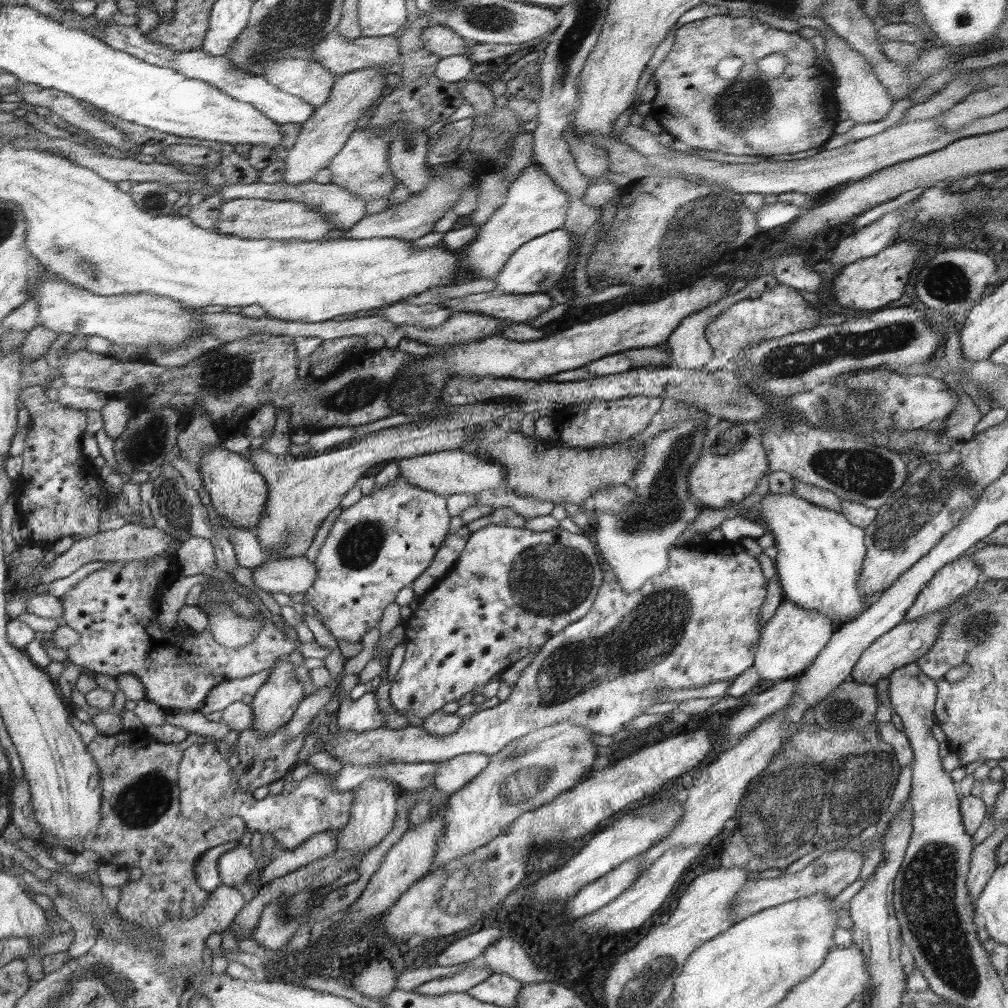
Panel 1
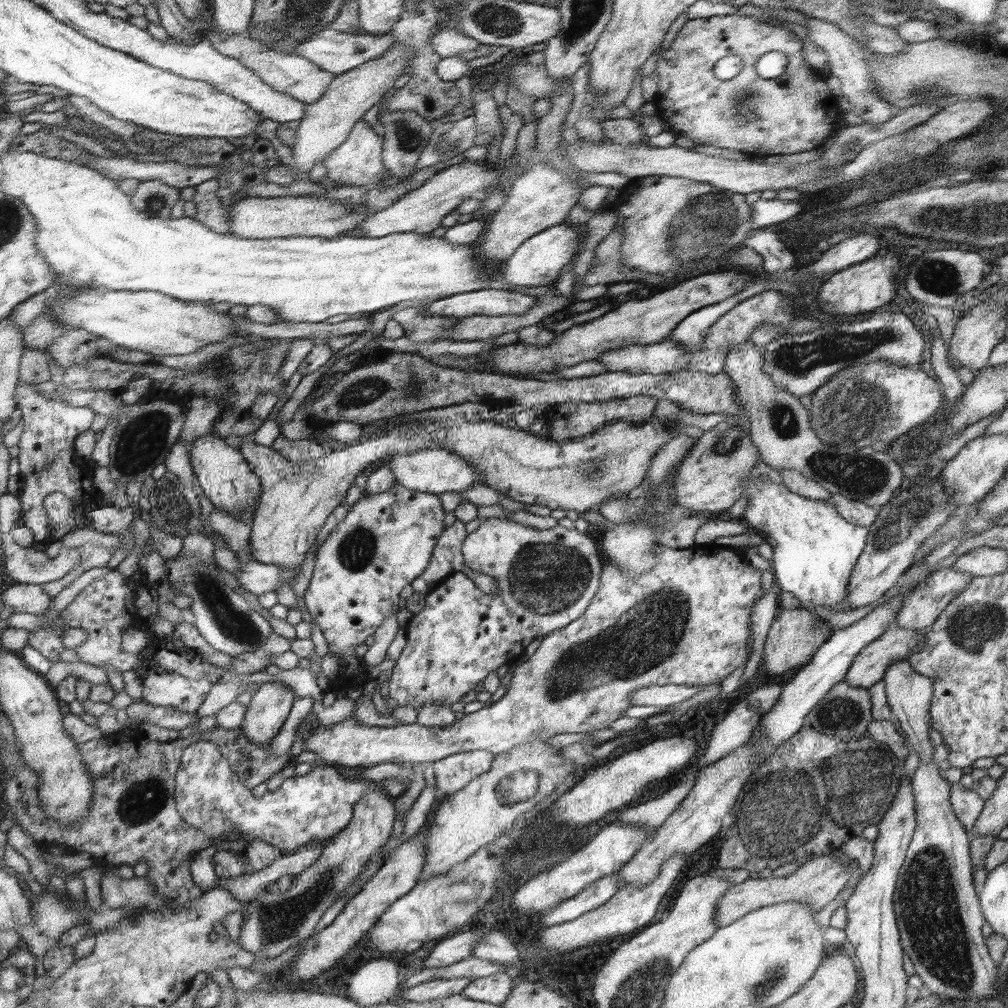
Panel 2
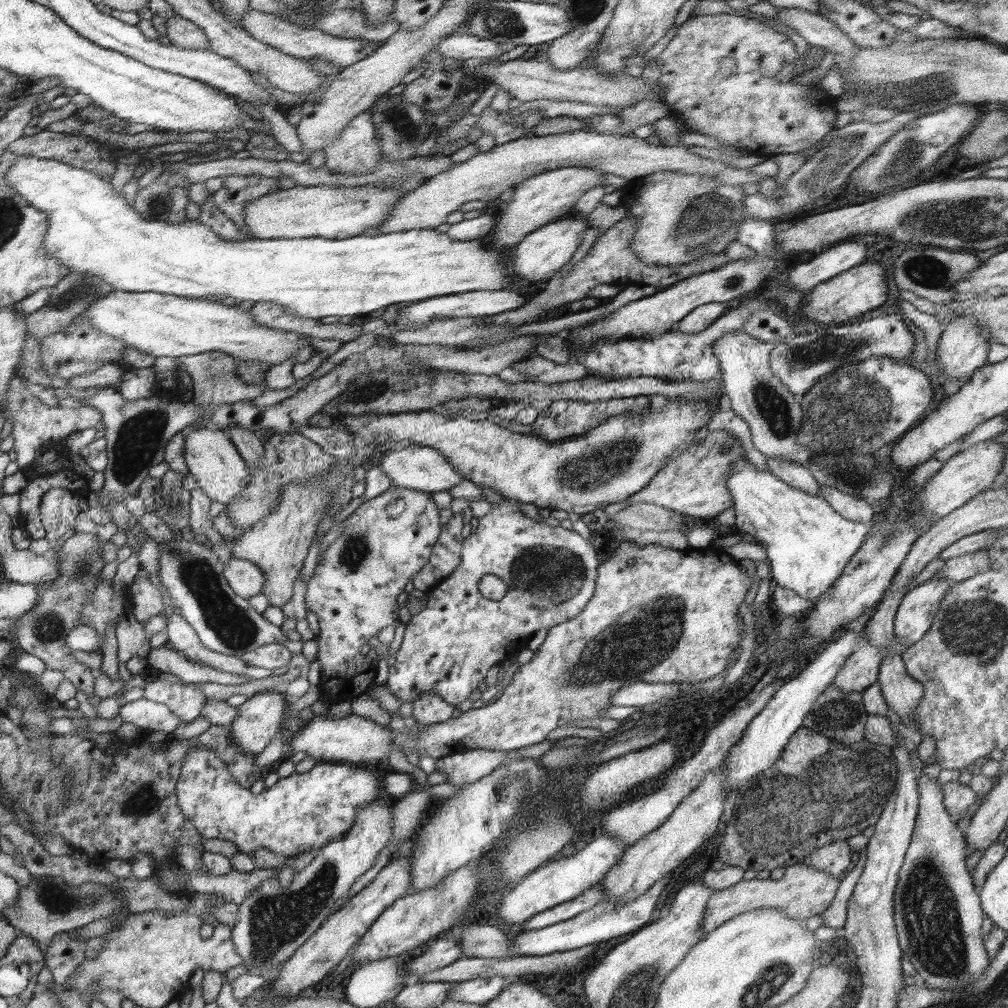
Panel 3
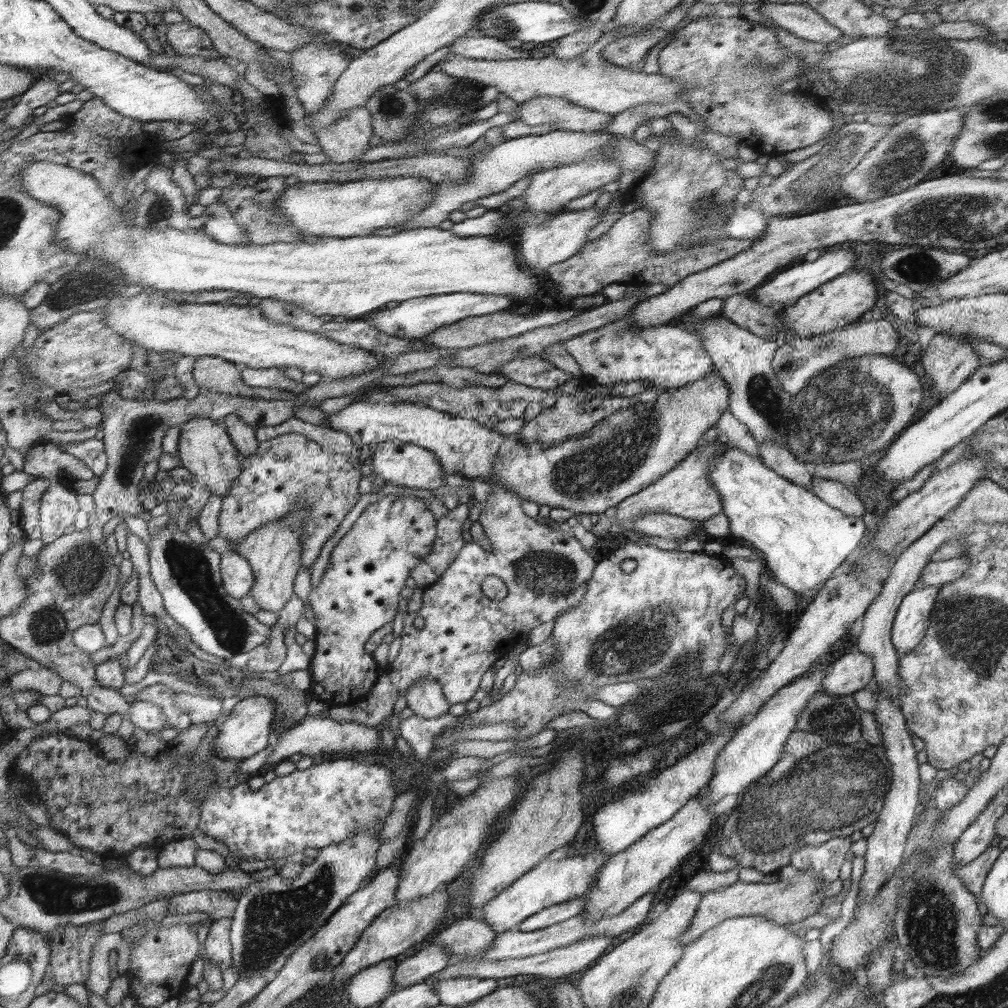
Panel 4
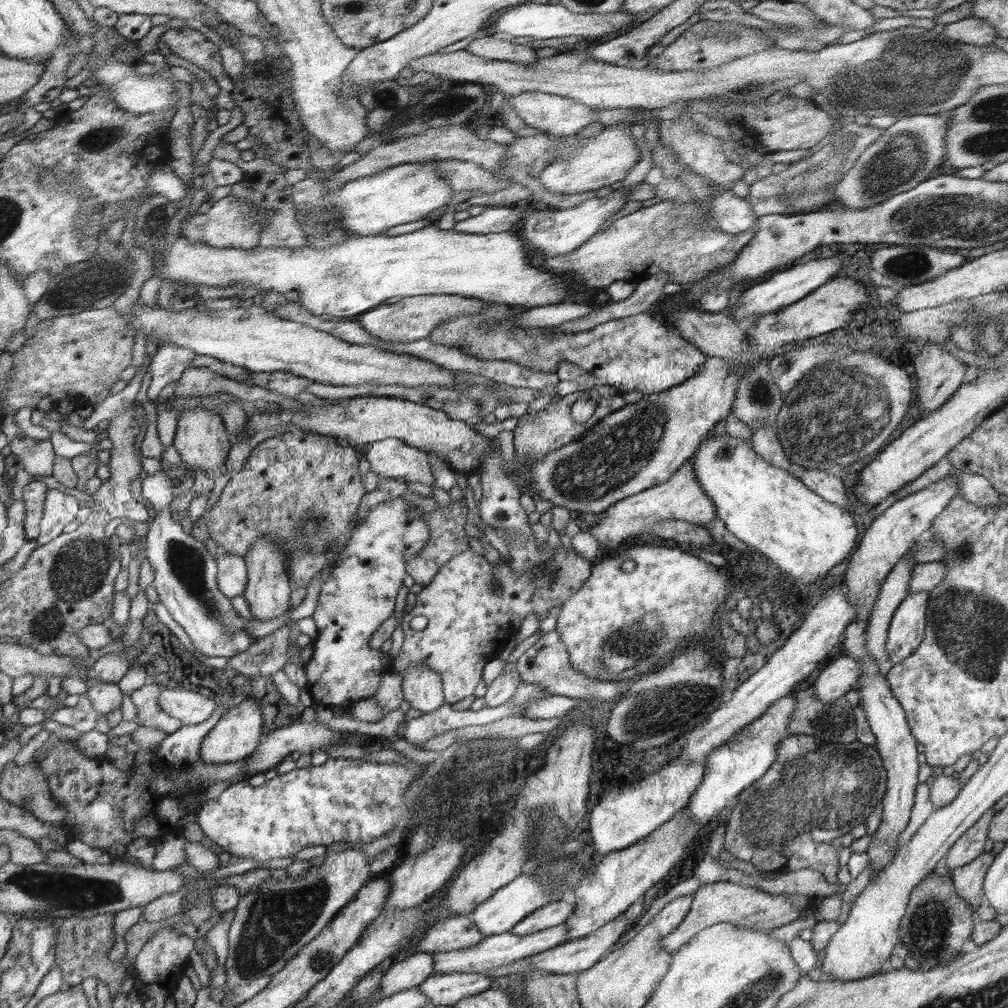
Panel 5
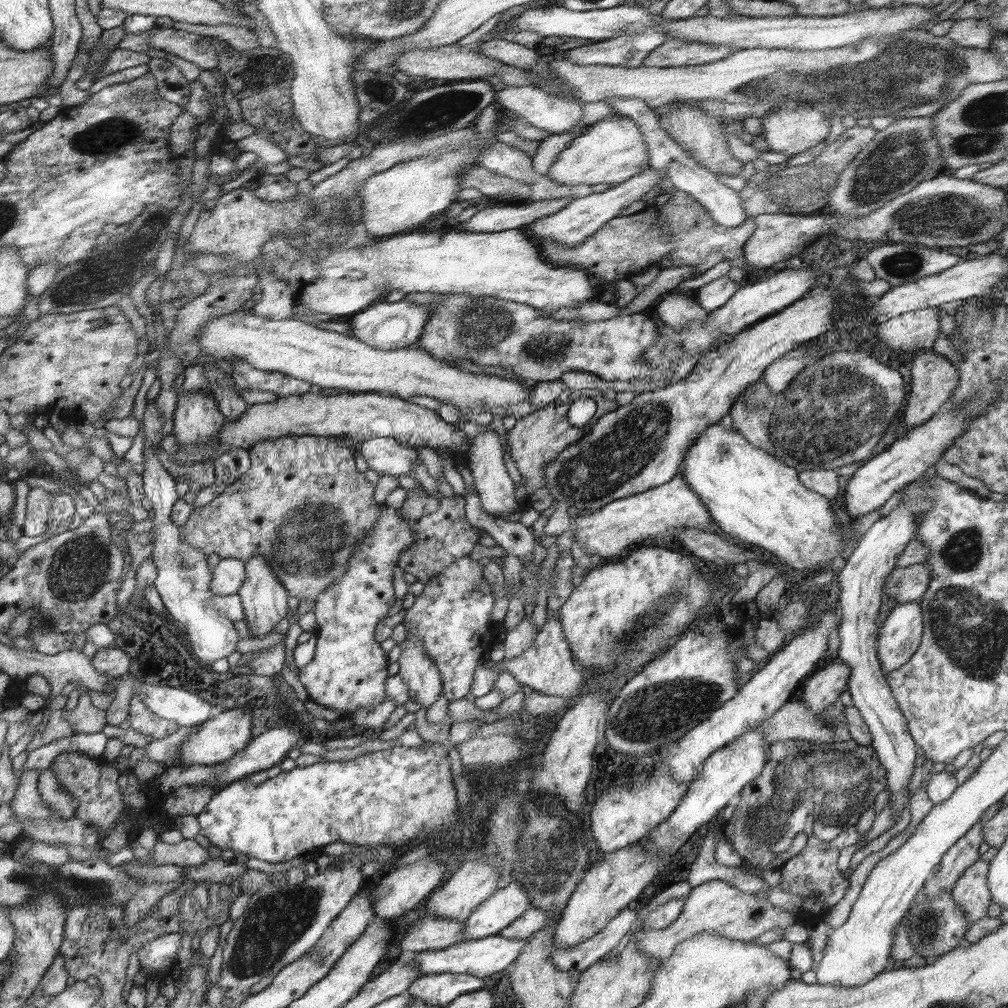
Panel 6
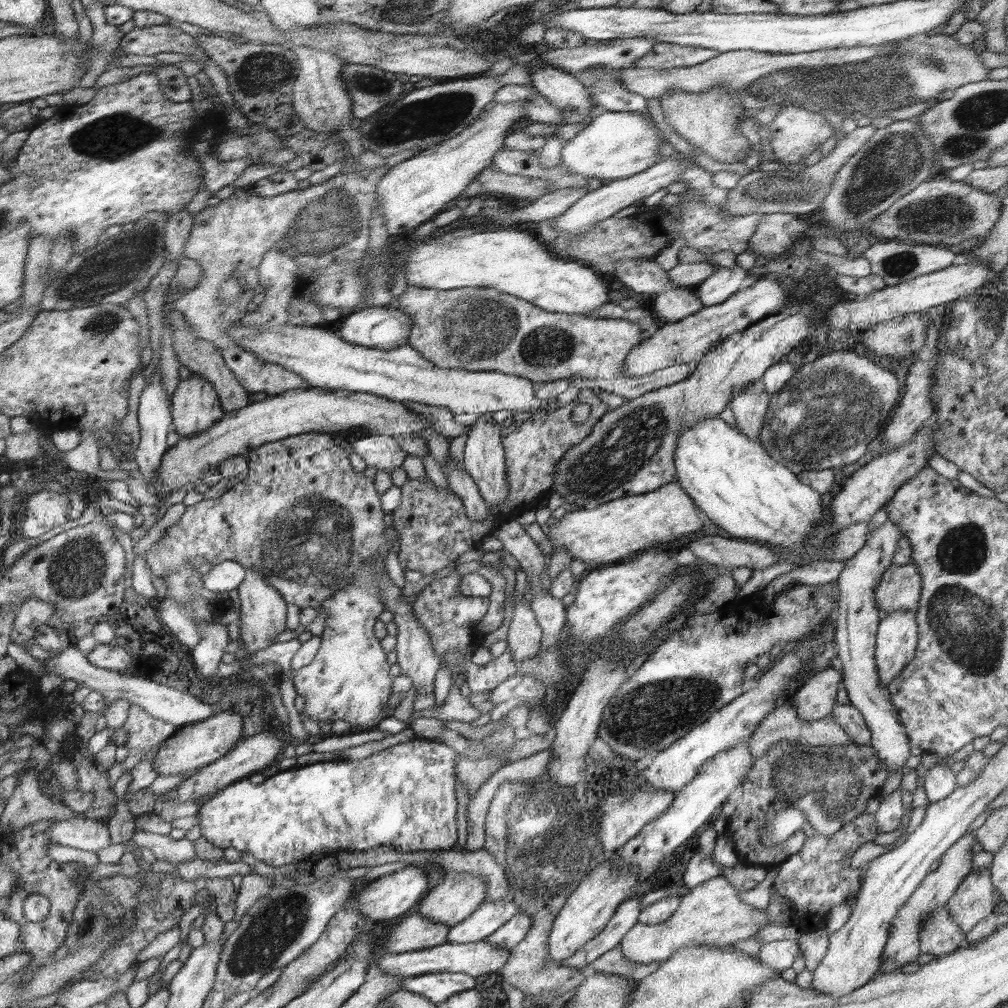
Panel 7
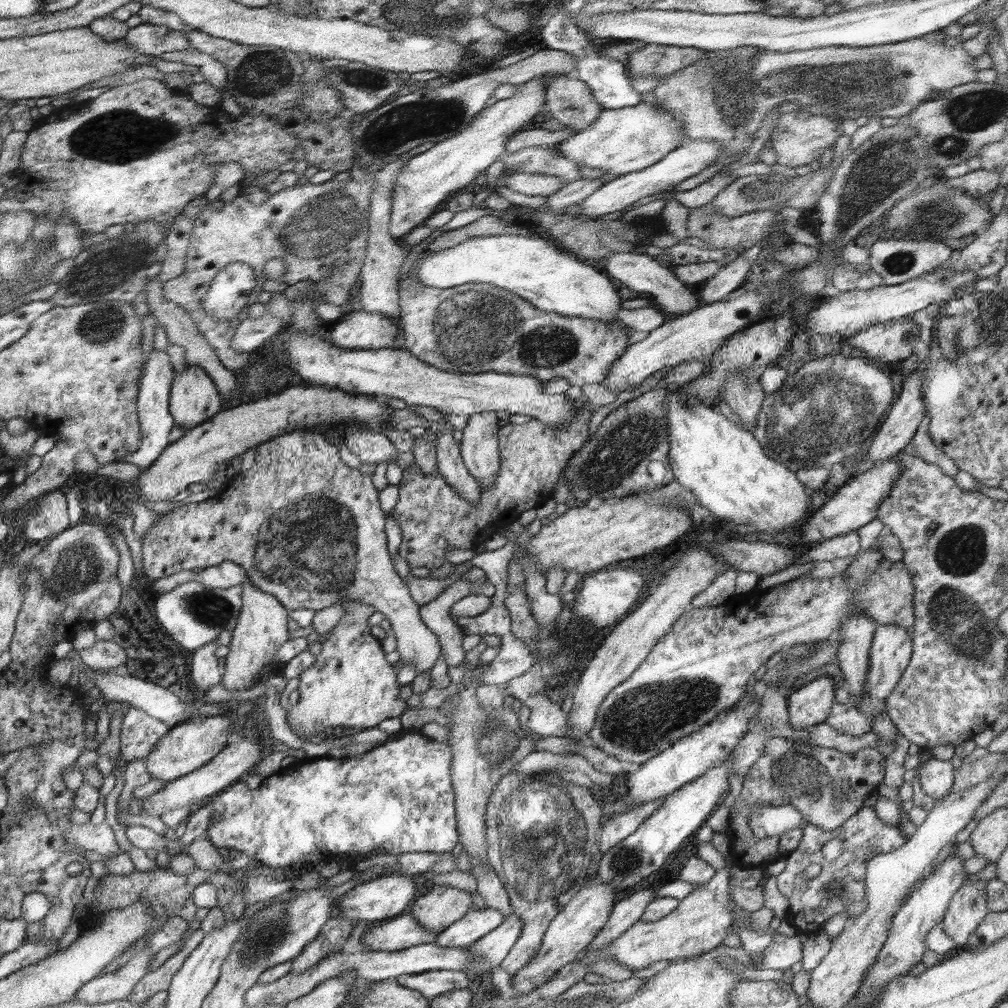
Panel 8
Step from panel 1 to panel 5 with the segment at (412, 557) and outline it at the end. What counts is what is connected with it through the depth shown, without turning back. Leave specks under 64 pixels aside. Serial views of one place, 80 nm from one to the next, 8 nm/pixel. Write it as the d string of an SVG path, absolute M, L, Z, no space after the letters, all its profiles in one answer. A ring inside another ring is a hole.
M400 497L377 505L368 511L366 518L355 524L349 543L343 550L343 556L330 566L330 574L322 582L318 606L312 616L318 634L312 640L312 658L303 669L306 671L307 680L305 688L317 704L347 709L357 702L375 698L376 689L384 674L384 664L381 649L370 648L370 638L378 630L378 626L394 614L396 596L408 575L407 558L422 552L423 546L430 541L430 529L427 520L420 520L420 512L416 508L410 508Z

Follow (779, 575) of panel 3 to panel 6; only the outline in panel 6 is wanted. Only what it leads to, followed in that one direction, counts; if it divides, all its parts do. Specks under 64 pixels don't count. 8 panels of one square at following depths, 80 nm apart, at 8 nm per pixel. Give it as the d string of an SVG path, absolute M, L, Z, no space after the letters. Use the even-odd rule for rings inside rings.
M718 422L704 430L704 434L700 434L688 448L679 474L684 477L688 487L700 496L704 507L708 507L708 514L717 527L742 543L772 552L782 564L794 570L824 570L833 558L840 555L838 552L842 553L842 538L836 536L842 534L842 524L832 512L828 498L804 486L794 468L786 466L775 456L766 454L760 447L752 446L734 428L726 430Z

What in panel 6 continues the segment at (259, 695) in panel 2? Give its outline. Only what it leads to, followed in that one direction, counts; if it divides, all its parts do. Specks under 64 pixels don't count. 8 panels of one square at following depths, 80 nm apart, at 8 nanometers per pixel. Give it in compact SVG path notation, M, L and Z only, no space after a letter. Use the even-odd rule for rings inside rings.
M248 707L227 709L212 720L202 725L202 730L196 731L185 738L179 750L179 764L163 763L165 768L194 766L196 764L218 765L227 761L235 754L241 753L245 746L254 738L252 732L252 714Z

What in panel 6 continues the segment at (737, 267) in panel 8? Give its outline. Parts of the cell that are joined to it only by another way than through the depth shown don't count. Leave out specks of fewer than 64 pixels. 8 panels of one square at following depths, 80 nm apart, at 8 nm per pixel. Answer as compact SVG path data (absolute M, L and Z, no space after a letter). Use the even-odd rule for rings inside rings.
M723 275L698 288L694 296L710 312L722 308L738 289L738 283L730 276Z

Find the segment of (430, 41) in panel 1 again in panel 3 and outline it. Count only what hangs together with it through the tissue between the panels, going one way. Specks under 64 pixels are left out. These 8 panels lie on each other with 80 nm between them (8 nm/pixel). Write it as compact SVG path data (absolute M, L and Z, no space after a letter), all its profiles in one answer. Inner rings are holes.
M464 31L444 38L436 51L448 60L464 62L468 58L498 58L504 53L502 44L494 40L468 35Z

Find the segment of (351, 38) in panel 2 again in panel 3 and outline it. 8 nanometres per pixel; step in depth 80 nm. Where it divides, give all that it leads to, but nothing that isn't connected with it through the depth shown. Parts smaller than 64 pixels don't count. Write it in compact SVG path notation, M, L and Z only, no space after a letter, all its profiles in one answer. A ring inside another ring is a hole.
M252 9L248 10L248 12L240 18L238 27L246 30L254 39L284 54L292 55L294 58L306 59L310 62L316 59L324 59L342 68L369 57L370 54L376 52L382 44L386 44L386 42L372 43L358 39L334 37L320 30L302 28L302 26L296 26L296 24L292 24L288 22L288 20L282 20L282 18L278 18L276 15Z

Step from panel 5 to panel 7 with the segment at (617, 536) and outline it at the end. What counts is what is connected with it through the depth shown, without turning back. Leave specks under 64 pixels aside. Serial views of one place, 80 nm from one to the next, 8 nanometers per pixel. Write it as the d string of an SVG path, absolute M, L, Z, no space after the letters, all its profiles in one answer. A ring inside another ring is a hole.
M675 480L650 493L628 495L593 510L568 512L546 536L552 542L552 553L563 548L573 560L582 560L590 568L602 567L622 562L622 558L640 550L660 548L660 542L672 542L682 534L701 534L704 524L695 506L688 492Z

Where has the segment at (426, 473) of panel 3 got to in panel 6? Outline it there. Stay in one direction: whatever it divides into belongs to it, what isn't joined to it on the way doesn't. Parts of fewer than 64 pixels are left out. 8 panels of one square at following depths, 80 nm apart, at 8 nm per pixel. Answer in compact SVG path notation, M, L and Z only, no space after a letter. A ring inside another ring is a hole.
M372 438L360 443L358 450L365 467L380 475L388 474L396 478L401 475L413 477L415 462L420 458L414 448L403 446L394 438Z

